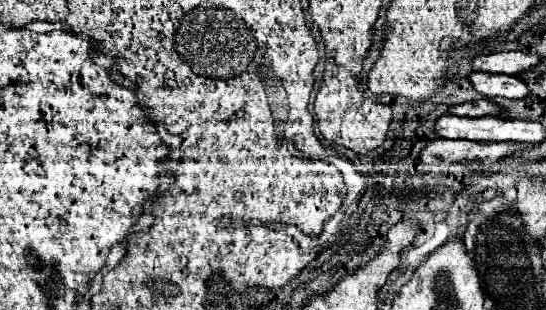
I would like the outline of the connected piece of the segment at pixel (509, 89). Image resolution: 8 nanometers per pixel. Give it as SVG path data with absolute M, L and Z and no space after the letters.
M474 72L470 76L470 82L472 82L474 90L478 90L486 98L504 96L504 98L510 98L510 100L522 100L522 98L530 96L530 90L526 88L526 84L516 76Z

